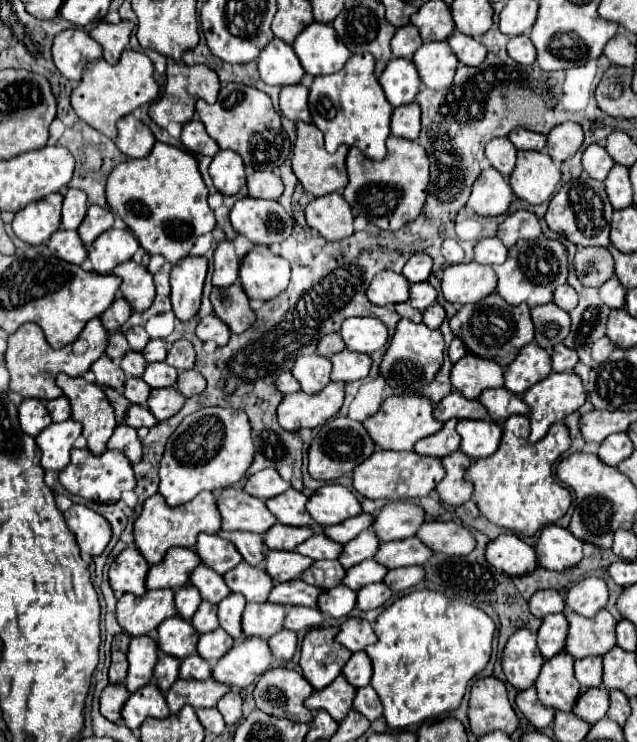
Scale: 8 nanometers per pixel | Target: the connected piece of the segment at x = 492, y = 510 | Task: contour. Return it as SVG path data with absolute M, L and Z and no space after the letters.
M510 416L502 426L500 448L492 456L476 460L466 472L466 478L474 484L474 500L480 512L490 522L524 536L534 536L540 528L558 522L572 504L570 492L552 476L554 464L570 448L566 424L552 424L548 434L536 444L528 440L529 434L530 421L527 416Z

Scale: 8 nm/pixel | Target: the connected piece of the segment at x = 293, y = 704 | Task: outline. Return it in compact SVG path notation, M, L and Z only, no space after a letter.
M274 668L262 674L254 688L256 708L276 716L288 718L294 722L312 722L312 712L304 706L304 700L314 692L310 682L288 668Z

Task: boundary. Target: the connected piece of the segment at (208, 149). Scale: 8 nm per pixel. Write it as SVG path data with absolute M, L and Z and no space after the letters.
M190 120L180 136L182 146L192 152L192 154L206 154L206 156L214 156L220 148L218 144L208 136L204 124L200 120Z

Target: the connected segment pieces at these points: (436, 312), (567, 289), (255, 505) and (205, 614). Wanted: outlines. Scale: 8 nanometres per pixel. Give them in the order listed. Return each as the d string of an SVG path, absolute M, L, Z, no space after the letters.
M438 302L424 310L424 324L428 328L438 328L444 322L444 318L446 318L446 310Z
M564 284L564 286L558 286L558 290L554 292L554 302L566 312L570 312L578 304L578 294L570 284Z
M236 488L222 490L218 496L218 508L222 514L222 530L266 534L278 522L278 518L266 508L260 498L254 498Z
M204 600L198 608L198 612L194 614L192 618L192 624L194 628L200 632L200 634L206 634L210 630L216 630L218 628L218 608L214 604L208 604L208 600Z

